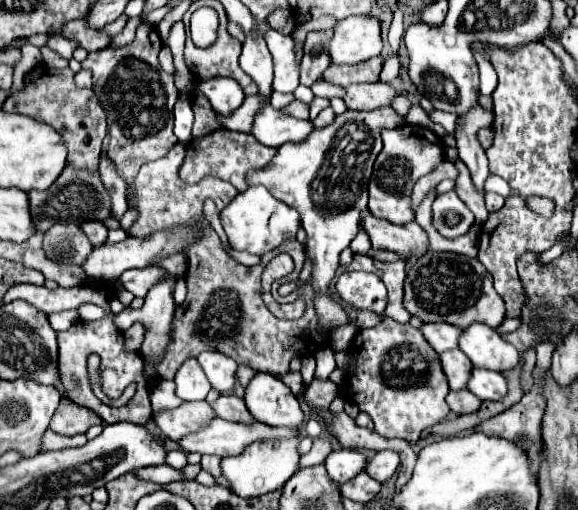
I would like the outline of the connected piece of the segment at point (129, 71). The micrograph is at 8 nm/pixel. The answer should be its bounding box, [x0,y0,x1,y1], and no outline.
[82,23,178,179]

